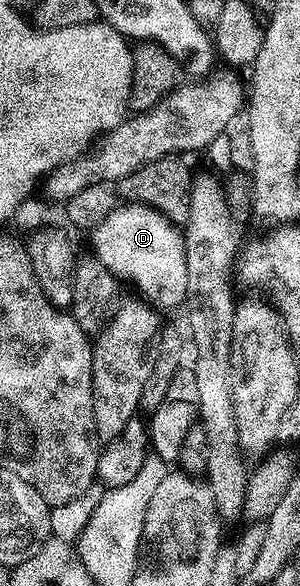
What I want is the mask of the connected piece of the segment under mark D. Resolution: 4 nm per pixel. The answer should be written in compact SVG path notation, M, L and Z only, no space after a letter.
M144 205L120 206L118 210L111 211L109 217L105 217L105 221L93 228L94 235L95 247L99 250L98 262L102 263L116 280L128 279L148 299L146 302L152 308L175 307L183 298L188 298L183 235L161 212Z

